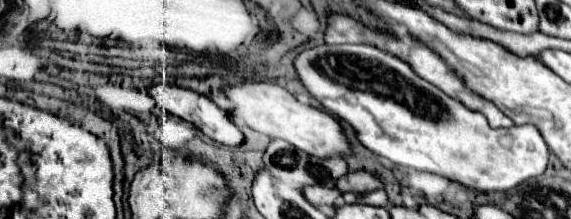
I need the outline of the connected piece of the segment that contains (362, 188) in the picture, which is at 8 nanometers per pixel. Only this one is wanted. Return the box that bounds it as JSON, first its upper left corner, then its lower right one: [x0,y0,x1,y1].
[336,171,384,193]

